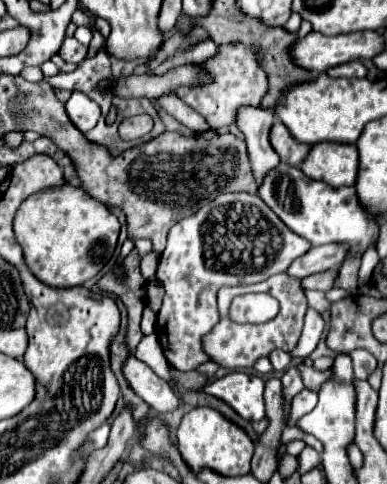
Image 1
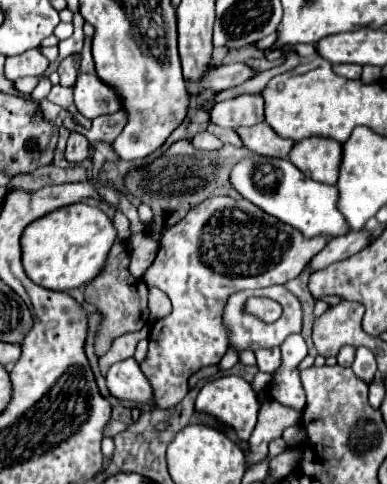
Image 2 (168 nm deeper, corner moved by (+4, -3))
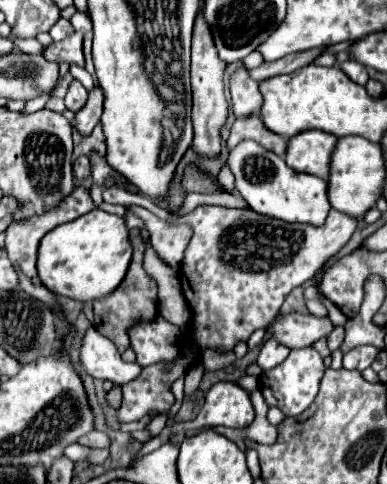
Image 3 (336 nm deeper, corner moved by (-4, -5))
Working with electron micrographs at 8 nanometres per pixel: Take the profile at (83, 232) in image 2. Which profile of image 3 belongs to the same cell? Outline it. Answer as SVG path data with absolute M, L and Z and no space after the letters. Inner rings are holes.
M94 208L88 216L80 216L80 220L72 220L72 224L62 224L42 238L38 250L38 276L44 286L58 296L92 302L108 296L120 286L130 260L132 246L124 220Z

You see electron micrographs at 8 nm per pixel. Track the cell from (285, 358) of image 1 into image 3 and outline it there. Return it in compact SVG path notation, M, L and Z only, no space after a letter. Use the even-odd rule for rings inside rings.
M270 338L270 340L264 342L264 346L262 346L260 354L258 354L258 366L260 366L262 370L274 368L276 364L280 364L280 362L288 356L288 352L290 352L290 348L282 346L282 344L276 342L274 338Z

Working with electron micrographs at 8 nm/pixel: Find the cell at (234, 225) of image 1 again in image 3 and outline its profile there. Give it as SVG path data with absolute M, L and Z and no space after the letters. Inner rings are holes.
M116 186L104 188L104 202L144 206L162 220L184 222L194 230L180 266L182 290L194 312L188 340L174 364L152 364L144 368L136 380L122 386L124 404L118 410L118 422L122 424L136 422L150 412L166 412L174 404L174 394L170 390L172 382L200 362L202 348L208 346L226 352L232 350L238 340L248 340L254 330L268 328L268 324L276 318L276 312L280 312L284 298L296 286L308 282L318 268L350 240L358 224L356 218L338 210L332 210L322 226L288 224L268 216L258 216L252 210L220 206L198 206L184 216L174 216L150 198L130 194Z

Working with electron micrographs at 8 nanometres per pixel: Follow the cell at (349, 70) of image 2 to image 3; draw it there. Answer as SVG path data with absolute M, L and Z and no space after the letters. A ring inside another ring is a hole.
M356 60L342 62L342 64L340 64L340 68L348 74L348 78L350 78L350 80L354 80L354 82L356 82L356 84L360 84L360 86L364 86L364 84L368 82L366 66L362 66L360 62L356 62Z

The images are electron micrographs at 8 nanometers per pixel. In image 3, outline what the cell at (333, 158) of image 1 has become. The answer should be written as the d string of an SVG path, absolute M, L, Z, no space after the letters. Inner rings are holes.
M304 130L288 140L286 164L296 172L306 172L328 180L328 158L336 146L336 136L320 130Z

